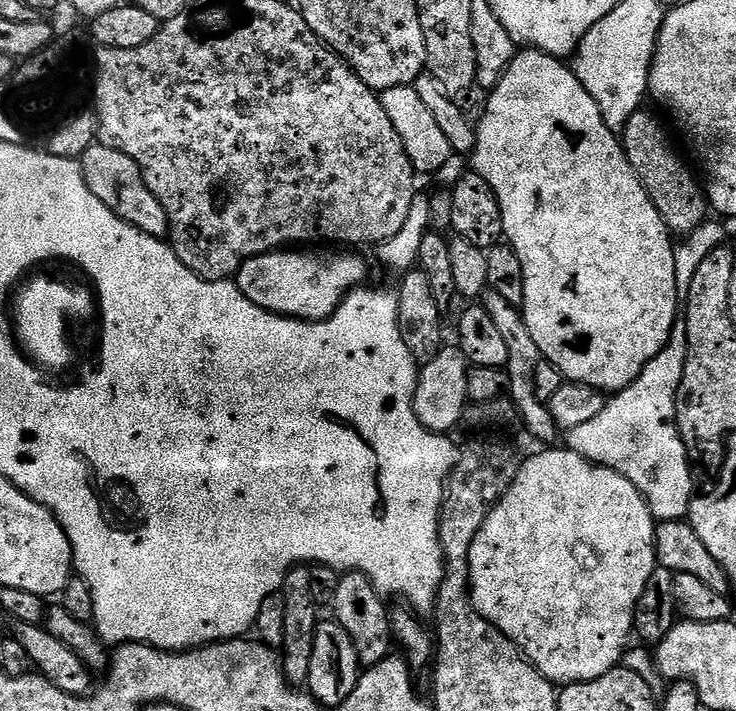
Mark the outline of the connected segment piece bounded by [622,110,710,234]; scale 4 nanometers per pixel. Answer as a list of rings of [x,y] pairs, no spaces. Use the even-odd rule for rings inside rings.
[[[647,110],[638,111],[630,118],[630,122],[626,122],[622,143],[630,166],[634,166],[634,174],[638,174],[638,182],[642,182],[646,194],[650,194],[650,202],[654,202],[658,214],[662,214],[662,222],[666,222],[668,231],[687,234],[698,230],[698,226],[702,226],[710,216],[705,189],[697,177],[697,181],[692,177],[683,158],[668,141],[663,126]]]

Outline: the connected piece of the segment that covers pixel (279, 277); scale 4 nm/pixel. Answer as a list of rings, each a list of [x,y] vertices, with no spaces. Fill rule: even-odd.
[[[281,250],[267,252],[247,260],[234,277],[234,282],[254,306],[264,308],[279,316],[291,316],[293,320],[327,320],[338,310],[349,292],[355,292],[365,283],[368,276],[368,264],[360,256],[351,256],[351,251],[336,250],[333,256],[319,256],[316,250]]]

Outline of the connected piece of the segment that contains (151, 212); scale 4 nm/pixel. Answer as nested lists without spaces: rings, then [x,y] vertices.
[[[97,142],[90,146],[90,150],[86,150],[86,154],[80,156],[79,162],[80,172],[86,178],[86,186],[90,186],[98,202],[102,202],[110,211],[118,214],[118,218],[122,218],[127,224],[132,224],[146,234],[161,238],[168,236],[166,210],[162,202],[154,198],[150,186],[146,186],[142,178],[142,170],[136,165],[134,158]]]

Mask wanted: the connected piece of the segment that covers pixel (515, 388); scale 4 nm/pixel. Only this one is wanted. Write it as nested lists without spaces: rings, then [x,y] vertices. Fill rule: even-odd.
[[[490,290],[484,292],[482,306],[486,310],[486,314],[490,314],[490,318],[494,321],[494,327],[500,331],[506,346],[506,354],[508,355],[506,392],[510,397],[511,407],[514,412],[520,415],[525,430],[534,439],[541,440],[544,443],[541,445],[551,445],[555,441],[552,439],[558,436],[558,429],[554,418],[548,412],[548,405],[541,402],[538,394],[534,394],[534,370],[536,365],[541,363],[542,357],[534,338],[530,338],[530,330],[524,321],[524,313],[521,309],[510,306],[510,302],[505,302],[499,294],[494,294]]]

